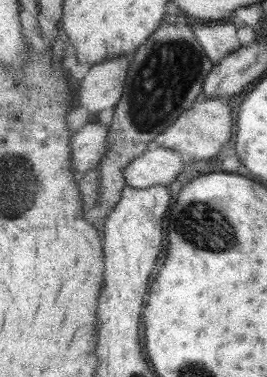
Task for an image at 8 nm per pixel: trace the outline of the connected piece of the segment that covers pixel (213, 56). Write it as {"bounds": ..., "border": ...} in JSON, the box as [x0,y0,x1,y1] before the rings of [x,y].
{"bounds":[190,22,241,64],"border":[[[224,22],[190,24],[192,32],[200,44],[206,58],[216,64],[222,57],[241,46],[236,36],[236,25]]]}

